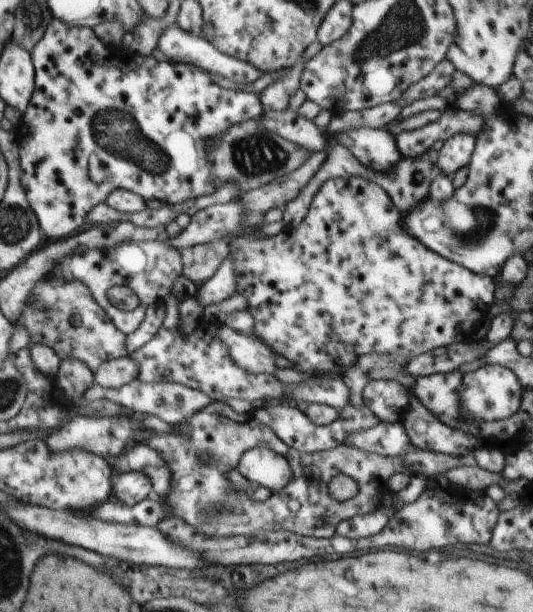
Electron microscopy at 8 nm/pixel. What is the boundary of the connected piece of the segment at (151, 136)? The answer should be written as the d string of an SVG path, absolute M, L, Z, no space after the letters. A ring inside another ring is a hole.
M58 21L48 24L44 37L33 47L31 58L35 67L35 88L31 104L29 105L21 124L17 128L16 136L19 142L19 158L21 165L21 184L26 197L31 205L32 211L36 214L41 233L47 241L56 241L62 237L76 232L87 226L87 215L99 203L105 202L112 190L122 188L133 191L147 199L158 199L166 204L177 204L190 199L198 199L204 195L214 193L217 188L216 179L212 179L212 167L208 161L208 145L216 145L220 135L225 136L224 131L230 129L236 123L249 121L258 118L263 113L259 95L248 91L238 91L238 89L224 89L218 83L211 81L211 78L200 71L200 69L185 63L161 62L152 56L141 56L128 51L121 51L118 48L109 47L103 44L94 33L93 28L86 26L72 27L71 24ZM90 155L98 155L100 161L106 165L108 171L108 181L101 184L92 183L88 176L88 165L90 165Z

